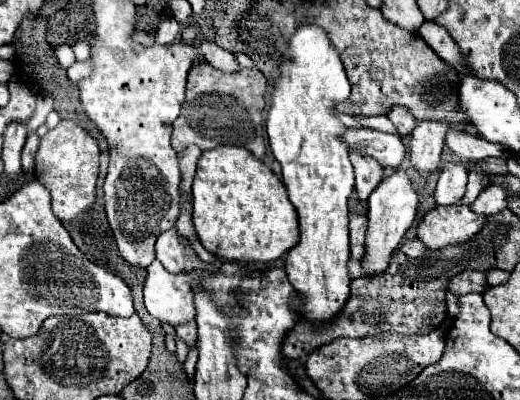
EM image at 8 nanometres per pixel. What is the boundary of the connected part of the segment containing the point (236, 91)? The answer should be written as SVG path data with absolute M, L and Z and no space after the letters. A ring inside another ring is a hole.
M207 62L195 64L187 76L187 98L183 102L179 118L173 122L171 144L181 154L189 144L197 144L201 150L211 150L221 144L233 144L247 148L255 158L265 156L265 136L261 124L261 110L265 106L263 94L267 80L259 70L241 68L237 72L223 72Z

